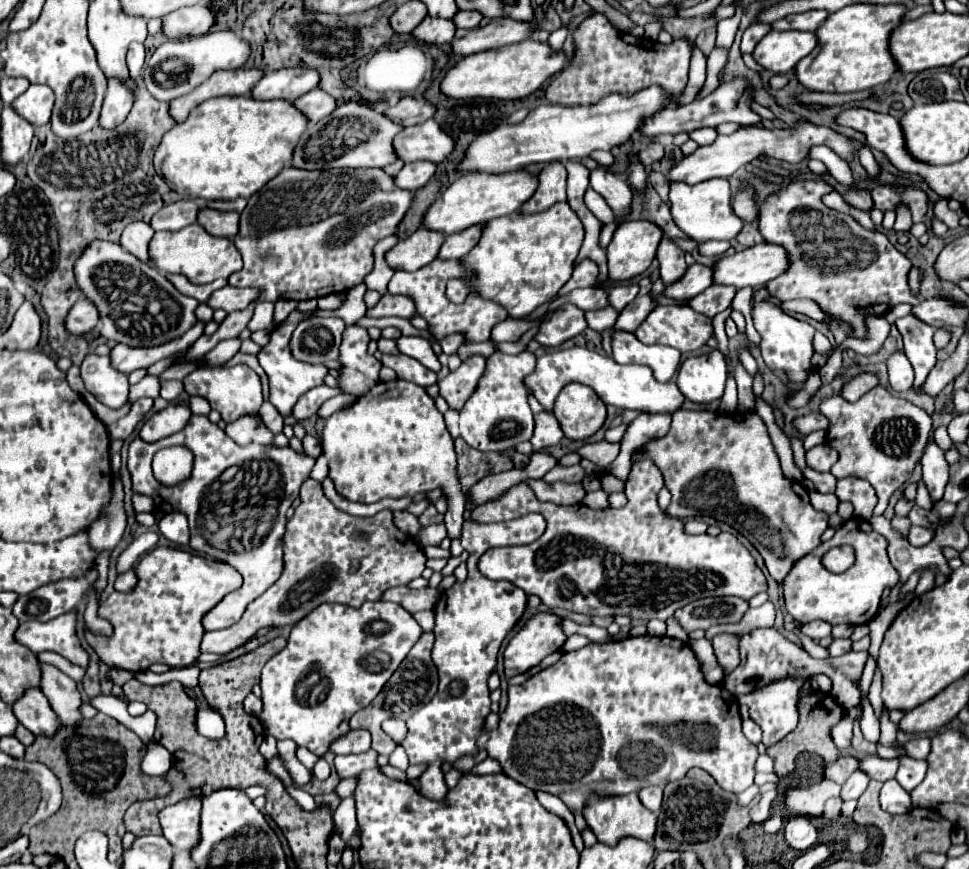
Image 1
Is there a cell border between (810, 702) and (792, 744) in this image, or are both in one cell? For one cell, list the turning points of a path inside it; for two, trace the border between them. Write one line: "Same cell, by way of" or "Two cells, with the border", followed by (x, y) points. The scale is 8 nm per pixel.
Same cell, by way of (804, 717)

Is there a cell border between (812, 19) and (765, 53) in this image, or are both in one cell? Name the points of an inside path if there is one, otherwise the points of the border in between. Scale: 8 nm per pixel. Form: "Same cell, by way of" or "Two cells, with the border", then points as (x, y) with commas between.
Two cells, with the border (772, 28), (774, 30), (779, 31), (795, 30), (804, 32), (814, 32)

